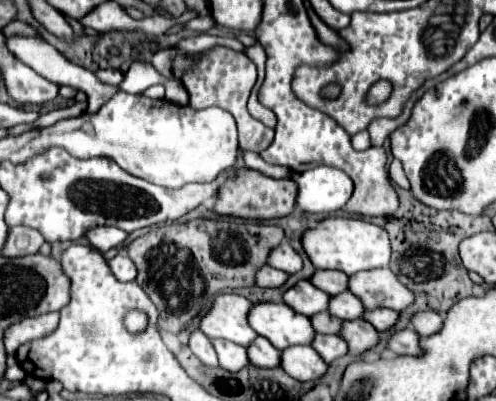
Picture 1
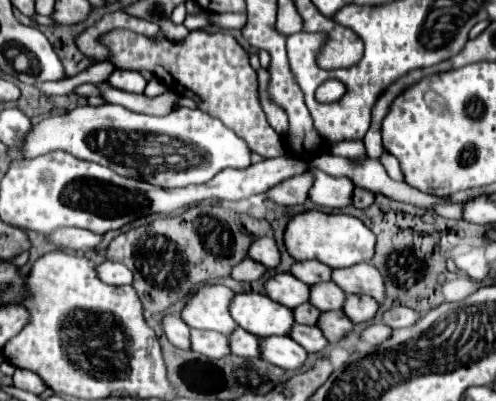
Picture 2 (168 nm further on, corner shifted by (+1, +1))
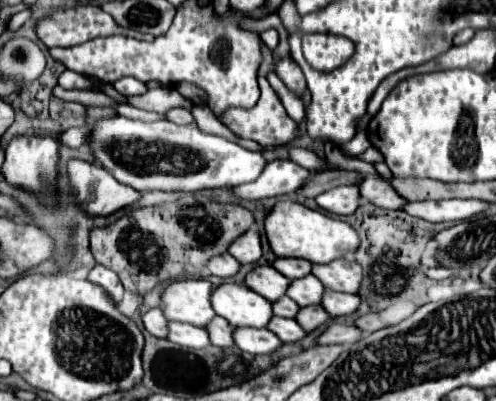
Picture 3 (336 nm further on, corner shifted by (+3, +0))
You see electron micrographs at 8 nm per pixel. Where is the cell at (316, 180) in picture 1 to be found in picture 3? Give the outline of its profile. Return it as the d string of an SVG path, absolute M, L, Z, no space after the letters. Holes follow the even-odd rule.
M336 187L332 191L326 191L316 197L316 203L334 215L352 215L358 209L358 187Z

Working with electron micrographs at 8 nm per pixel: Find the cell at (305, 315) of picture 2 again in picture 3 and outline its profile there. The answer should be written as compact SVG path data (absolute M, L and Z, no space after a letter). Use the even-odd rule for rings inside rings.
M284 295L284 297L280 297L280 301L272 303L272 309L274 309L274 315L278 315L278 317L296 317L300 307L290 297Z

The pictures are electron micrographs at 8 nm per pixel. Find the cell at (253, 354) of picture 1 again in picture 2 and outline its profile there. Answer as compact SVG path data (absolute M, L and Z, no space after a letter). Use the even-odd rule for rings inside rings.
M238 328L230 334L230 348L232 354L242 358L260 358L260 340L246 332L244 328Z

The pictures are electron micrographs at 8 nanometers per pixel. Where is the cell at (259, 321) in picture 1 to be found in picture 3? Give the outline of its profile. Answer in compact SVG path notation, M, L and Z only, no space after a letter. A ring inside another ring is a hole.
M238 283L216 285L212 289L212 309L232 327L264 327L272 317L272 305Z

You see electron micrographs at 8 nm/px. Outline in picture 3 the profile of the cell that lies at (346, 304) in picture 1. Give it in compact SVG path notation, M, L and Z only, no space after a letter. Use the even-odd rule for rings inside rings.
M310 273L308 277L300 277L296 281L290 281L288 285L288 297L294 299L300 307L318 305L324 293L324 285Z

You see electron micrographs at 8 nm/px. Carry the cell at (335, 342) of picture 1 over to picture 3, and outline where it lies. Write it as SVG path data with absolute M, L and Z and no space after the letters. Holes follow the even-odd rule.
M272 317L272 321L266 325L266 329L276 333L276 337L280 337L280 341L284 341L284 343L298 341L306 335L306 331L300 329L300 325L294 319L282 319L282 317Z

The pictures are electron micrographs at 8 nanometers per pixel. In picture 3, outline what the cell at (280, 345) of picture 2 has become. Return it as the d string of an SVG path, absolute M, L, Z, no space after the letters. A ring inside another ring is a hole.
M234 327L234 341L238 349L252 353L252 355L272 353L282 345L282 341L268 329L248 329L248 327L244 329Z

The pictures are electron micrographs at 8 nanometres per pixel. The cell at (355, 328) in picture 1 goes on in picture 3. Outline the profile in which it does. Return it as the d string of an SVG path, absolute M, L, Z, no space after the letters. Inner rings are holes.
M310 305L310 307L300 307L300 313L296 313L294 319L304 331L314 331L316 327L328 321L328 313L324 311L322 305Z

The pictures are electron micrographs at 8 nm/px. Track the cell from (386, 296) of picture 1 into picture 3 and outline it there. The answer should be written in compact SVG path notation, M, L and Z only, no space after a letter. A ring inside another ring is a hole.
M344 255L328 265L312 265L312 273L322 281L326 289L342 293L358 293L362 281L362 269L354 261L354 255Z

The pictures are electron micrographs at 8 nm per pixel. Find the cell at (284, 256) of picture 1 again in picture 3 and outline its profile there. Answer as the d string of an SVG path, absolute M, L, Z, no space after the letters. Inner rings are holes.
M252 227L252 229L248 229L248 233L242 233L240 237L236 237L236 241L232 241L232 245L228 247L228 253L232 257L236 257L236 261L240 261L240 263L256 263L262 255L260 235L258 235L256 227Z

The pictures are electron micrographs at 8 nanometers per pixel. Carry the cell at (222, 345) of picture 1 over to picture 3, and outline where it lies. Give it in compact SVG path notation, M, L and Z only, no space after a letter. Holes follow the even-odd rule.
M168 321L168 341L182 345L182 347L192 347L192 349L204 349L210 345L208 333L200 327L188 325L188 323L178 323L178 321Z

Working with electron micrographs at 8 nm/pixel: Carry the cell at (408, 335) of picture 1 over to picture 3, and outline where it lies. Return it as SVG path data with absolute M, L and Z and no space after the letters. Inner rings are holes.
M332 323L324 333L316 339L318 345L330 345L330 343L356 343L360 339L360 329L356 327L346 327L346 325L336 325Z

